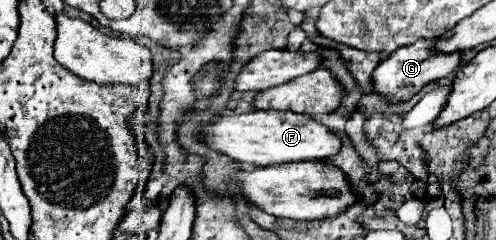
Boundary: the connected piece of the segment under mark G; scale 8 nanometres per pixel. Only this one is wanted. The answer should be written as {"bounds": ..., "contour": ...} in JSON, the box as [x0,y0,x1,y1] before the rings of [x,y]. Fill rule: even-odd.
{"bounds":[372,40,460,104],"contour":[[[418,40],[418,42],[414,42],[414,44],[406,46],[406,48],[398,48],[384,62],[380,62],[376,66],[376,70],[372,72],[374,92],[380,94],[382,98],[386,98],[392,104],[408,102],[426,84],[438,82],[440,78],[446,78],[446,76],[450,76],[450,74],[454,74],[458,70],[460,54],[458,56],[430,56],[430,52],[426,52],[426,44],[430,44],[430,40]]]}

